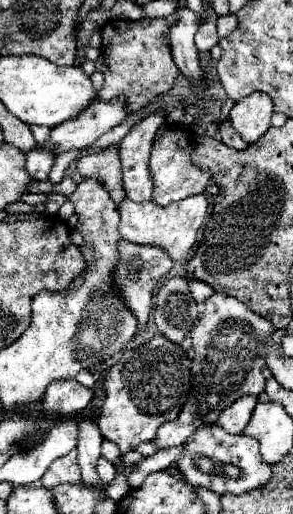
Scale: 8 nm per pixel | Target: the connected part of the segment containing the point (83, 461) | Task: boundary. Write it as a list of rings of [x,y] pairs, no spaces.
[[[81,419],[79,423],[79,443],[77,443],[77,451],[79,451],[79,467],[81,467],[81,481],[87,487],[99,489],[101,487],[101,479],[95,471],[95,463],[101,457],[101,431],[99,427],[91,421],[91,419]]]

